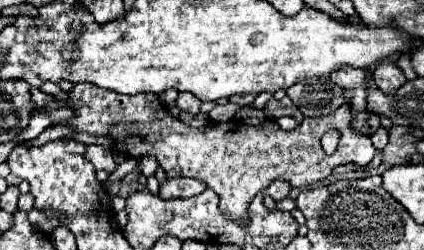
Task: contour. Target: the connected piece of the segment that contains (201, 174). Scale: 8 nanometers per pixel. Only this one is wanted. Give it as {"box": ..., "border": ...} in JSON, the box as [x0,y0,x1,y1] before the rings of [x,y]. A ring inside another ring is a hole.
{"box":[69,84,375,225],"border":[[[75,84],[69,92],[71,106],[77,116],[69,122],[77,132],[89,134],[109,134],[115,140],[115,148],[131,158],[141,158],[153,154],[159,166],[165,170],[167,178],[195,178],[207,184],[221,196],[221,210],[231,216],[233,222],[245,225],[249,222],[247,208],[251,200],[267,188],[275,178],[289,180],[293,188],[311,186],[325,180],[341,164],[367,166],[375,148],[369,136],[359,136],[351,132],[351,110],[339,108],[331,116],[305,118],[297,130],[285,132],[275,120],[267,120],[261,126],[235,124],[233,120],[211,124],[203,128],[191,128],[169,112],[153,93],[139,93],[135,96],[101,90],[91,84]],[[327,130],[339,130],[341,140],[335,154],[325,154],[321,148],[321,136]]]}

